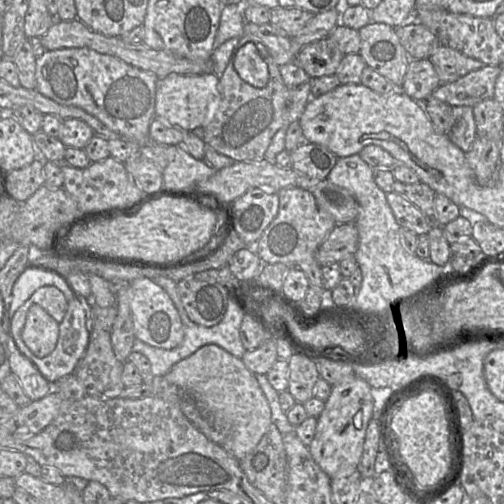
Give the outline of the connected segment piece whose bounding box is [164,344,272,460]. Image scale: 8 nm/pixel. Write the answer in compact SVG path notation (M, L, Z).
M218 345L202 346L189 357L176 363L164 377L168 382L182 388L193 397L201 415L211 426L209 439L238 460L242 460L258 445L272 424L271 408L256 375L246 367L242 359L233 356Z

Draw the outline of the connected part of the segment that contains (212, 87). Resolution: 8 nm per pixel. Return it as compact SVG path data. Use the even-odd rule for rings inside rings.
M213 72L198 75L169 74L159 78L156 84L156 117L162 117L175 127L200 137L200 130L212 121L221 101L218 82L219 78Z

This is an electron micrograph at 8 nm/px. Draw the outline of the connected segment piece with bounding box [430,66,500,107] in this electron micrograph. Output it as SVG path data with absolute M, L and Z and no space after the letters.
M484 66L451 83L441 84L430 98L455 106L474 106L482 100L492 99L499 66Z

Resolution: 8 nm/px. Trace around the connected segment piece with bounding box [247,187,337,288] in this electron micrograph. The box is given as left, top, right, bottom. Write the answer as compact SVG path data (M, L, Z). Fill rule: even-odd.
M286 187L279 190L277 194L279 196L277 216L258 241L248 244L247 248L257 253L265 263L285 263L300 268L308 277L310 285L324 288L322 267L318 264L315 253L337 224L308 190Z

